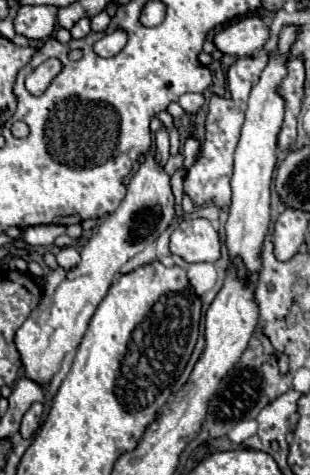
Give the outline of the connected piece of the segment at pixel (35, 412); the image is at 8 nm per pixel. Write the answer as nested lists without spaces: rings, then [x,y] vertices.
[[[34,402],[32,406],[30,406],[30,410],[24,414],[24,418],[22,418],[22,426],[20,426],[20,434],[22,434],[22,438],[32,438],[34,434],[36,434],[36,430],[38,430],[38,426],[40,426],[40,416],[42,416],[42,404],[40,402]]]

